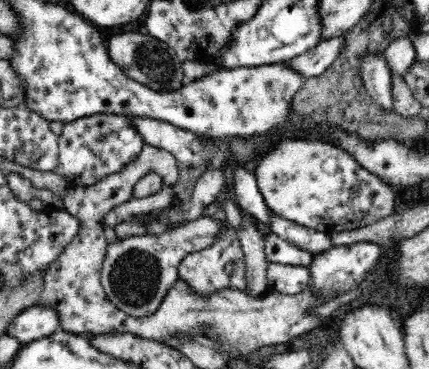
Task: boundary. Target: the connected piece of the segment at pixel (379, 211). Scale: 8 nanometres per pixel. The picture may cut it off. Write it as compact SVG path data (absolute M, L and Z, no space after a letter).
M313 137L280 142L261 155L254 172L267 206L280 217L329 234L352 231L394 213L394 191L347 151Z

